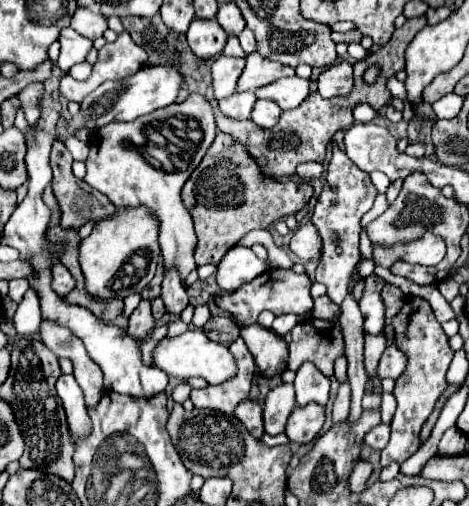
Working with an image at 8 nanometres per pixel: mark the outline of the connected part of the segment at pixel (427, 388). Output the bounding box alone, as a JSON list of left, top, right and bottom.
[381,298,453,466]

